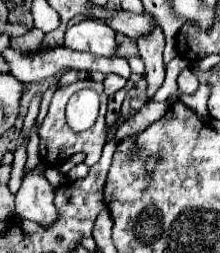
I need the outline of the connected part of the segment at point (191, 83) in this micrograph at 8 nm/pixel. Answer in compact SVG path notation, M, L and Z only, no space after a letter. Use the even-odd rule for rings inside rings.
M184 68L178 76L178 90L184 94L192 94L198 88L198 78L190 68Z

